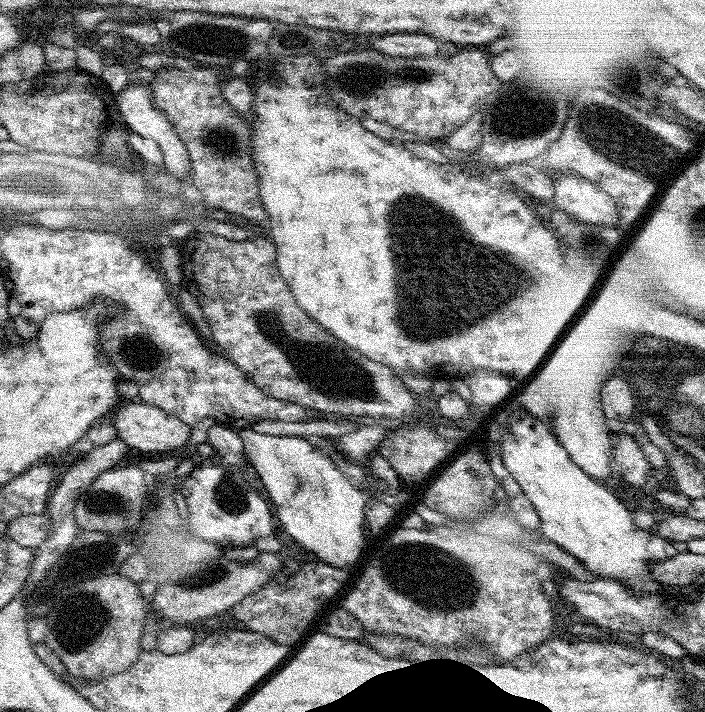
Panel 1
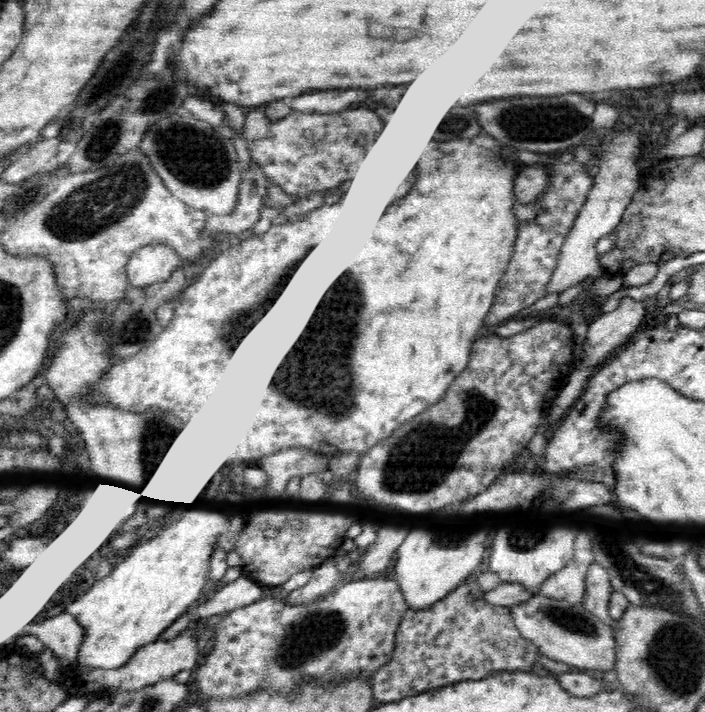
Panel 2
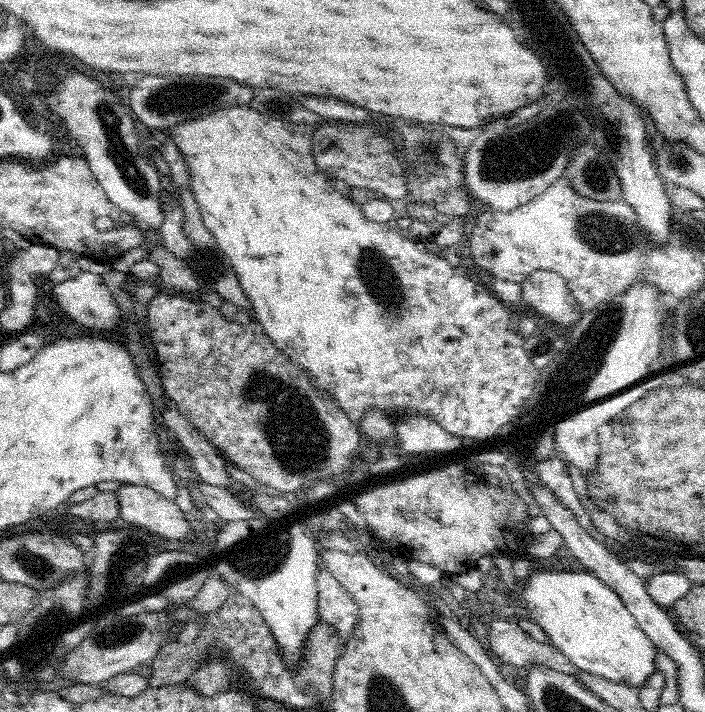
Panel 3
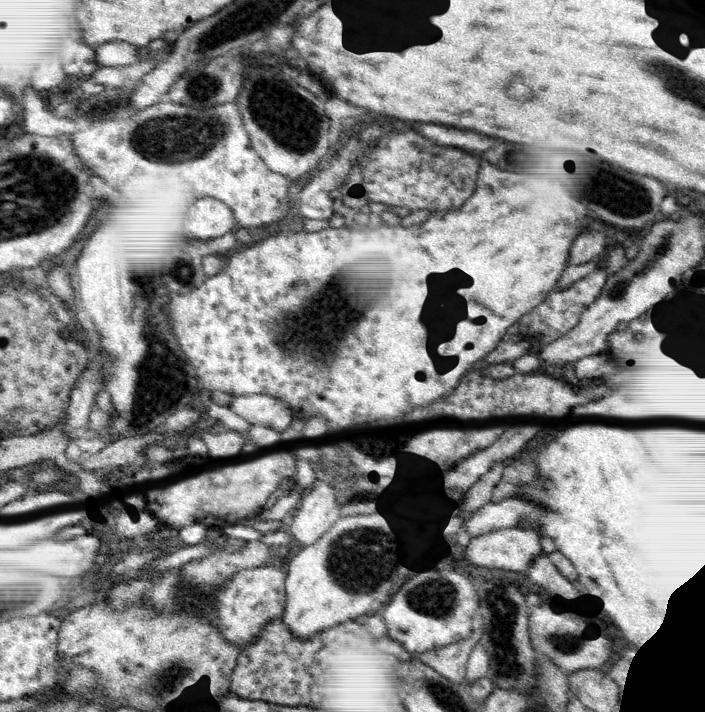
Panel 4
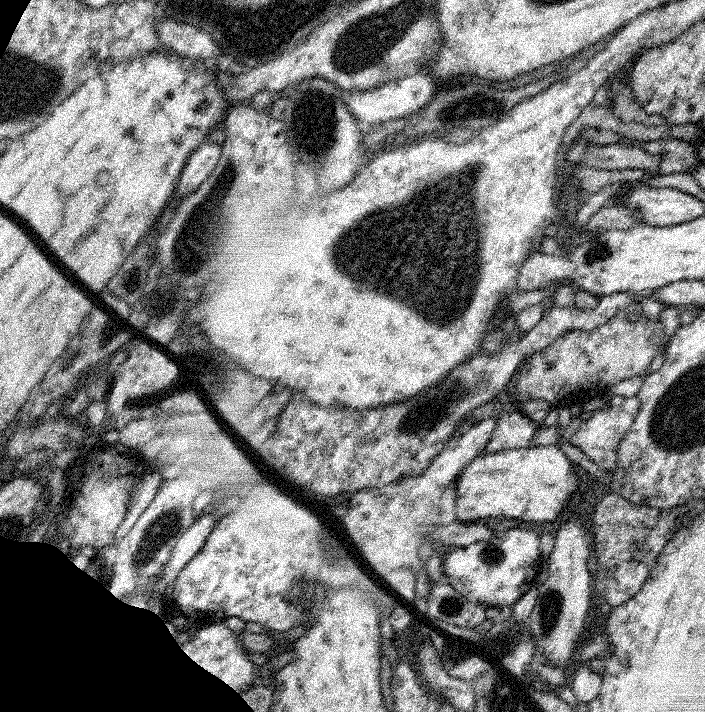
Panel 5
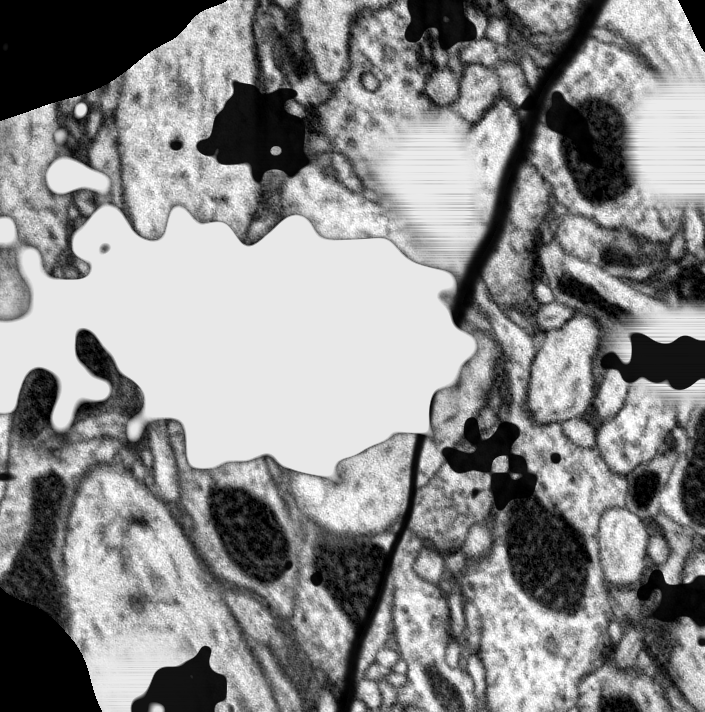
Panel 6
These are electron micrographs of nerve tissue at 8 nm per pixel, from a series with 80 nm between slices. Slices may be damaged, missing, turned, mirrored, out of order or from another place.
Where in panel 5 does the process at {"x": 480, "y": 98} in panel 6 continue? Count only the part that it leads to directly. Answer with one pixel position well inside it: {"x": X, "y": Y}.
{"x": 664, "y": 207}

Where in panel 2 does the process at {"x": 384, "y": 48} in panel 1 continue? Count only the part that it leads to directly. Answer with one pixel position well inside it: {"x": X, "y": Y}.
{"x": 331, "y": 102}

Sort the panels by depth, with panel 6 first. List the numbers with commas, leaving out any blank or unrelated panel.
6, 5, 1, 2, 4, 3

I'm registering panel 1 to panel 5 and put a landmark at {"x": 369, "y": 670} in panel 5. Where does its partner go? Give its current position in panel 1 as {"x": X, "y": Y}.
{"x": 42, "y": 437}

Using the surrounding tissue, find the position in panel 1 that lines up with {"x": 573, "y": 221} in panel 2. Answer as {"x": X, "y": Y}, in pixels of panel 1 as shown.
{"x": 182, "y": 128}

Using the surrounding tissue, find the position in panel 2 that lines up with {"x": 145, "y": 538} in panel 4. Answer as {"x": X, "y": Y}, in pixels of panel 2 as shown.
{"x": 251, "y": 603}

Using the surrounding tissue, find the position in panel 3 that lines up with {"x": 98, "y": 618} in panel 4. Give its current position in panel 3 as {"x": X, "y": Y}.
{"x": 482, "y": 691}

